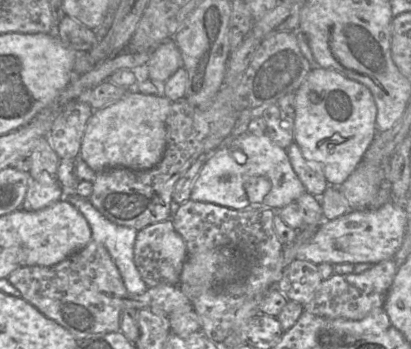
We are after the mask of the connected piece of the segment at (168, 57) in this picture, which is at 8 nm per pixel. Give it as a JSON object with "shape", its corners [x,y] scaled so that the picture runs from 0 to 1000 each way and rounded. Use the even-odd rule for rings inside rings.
{"shape":[[[421,112],[394,120],[370,152],[358,178],[363,226],[401,235],[436,195],[445,172],[433,132]]]}

